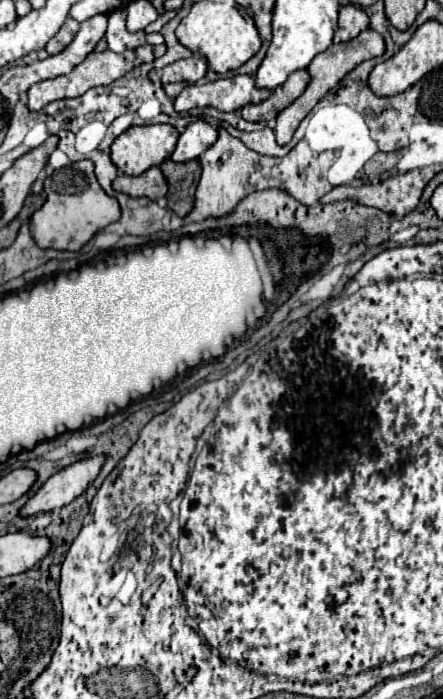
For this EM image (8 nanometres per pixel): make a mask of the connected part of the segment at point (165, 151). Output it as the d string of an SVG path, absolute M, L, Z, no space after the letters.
M168 123L130 127L114 139L112 163L126 175L142 175L172 155L178 137L176 127Z

